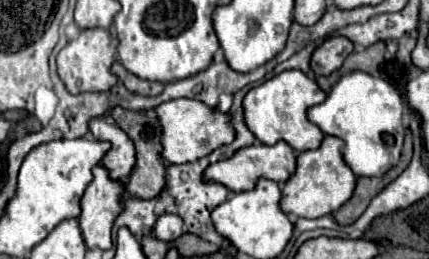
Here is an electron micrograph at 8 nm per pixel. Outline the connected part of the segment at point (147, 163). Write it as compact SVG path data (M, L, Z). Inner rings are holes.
M113 108L111 110L115 122L127 132L127 136L135 142L137 148L137 164L125 184L127 192L135 198L157 198L165 190L165 160L161 156L161 122L157 120L157 114L153 108L149 110L125 110L125 108Z

